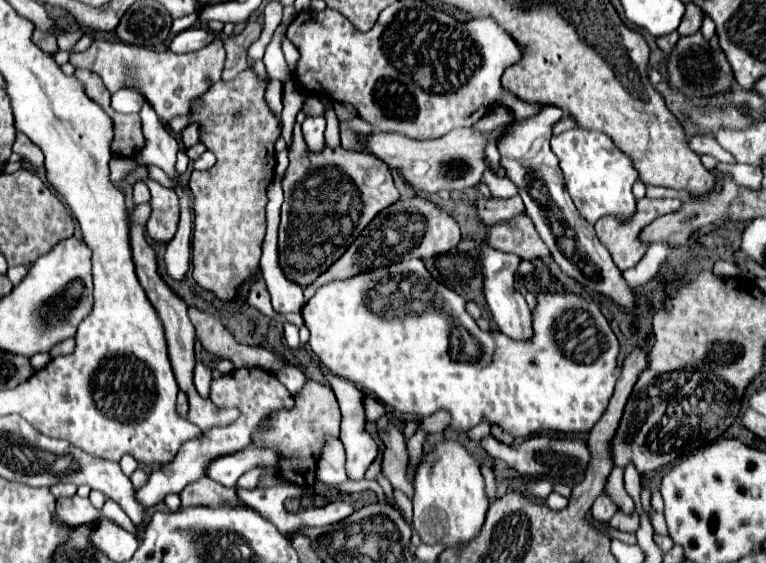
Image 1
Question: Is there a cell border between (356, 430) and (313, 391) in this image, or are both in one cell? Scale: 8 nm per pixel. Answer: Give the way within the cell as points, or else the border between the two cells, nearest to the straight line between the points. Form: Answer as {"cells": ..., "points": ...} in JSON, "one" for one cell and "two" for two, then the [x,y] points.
{"cells":"two","points":[[328,385],[330,385],[330,388],[332,388],[332,390],[334,391],[336,400],[338,401],[341,410],[342,419],[339,439]]}

